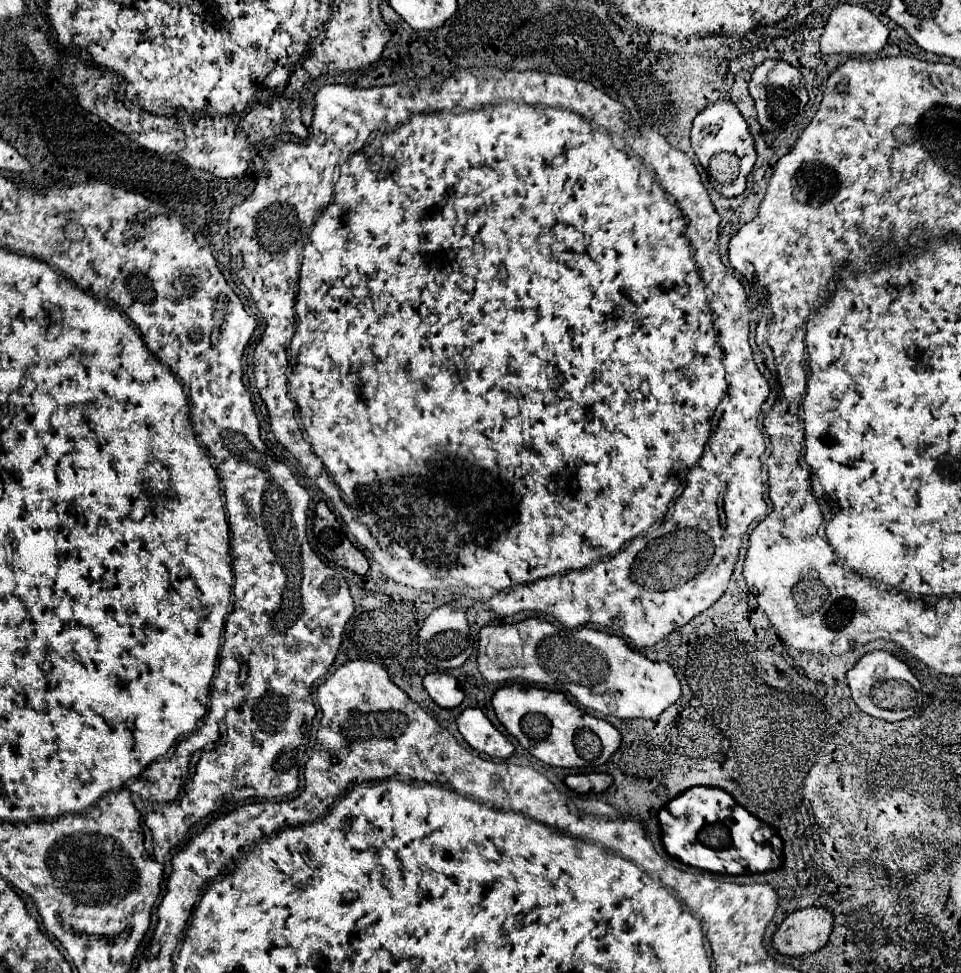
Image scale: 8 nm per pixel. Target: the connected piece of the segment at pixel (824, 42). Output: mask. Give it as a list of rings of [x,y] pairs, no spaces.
[[[839,4],[821,36],[821,54],[847,54],[847,56],[861,56],[861,54],[877,54],[883,50],[889,36],[889,28],[879,22],[877,16],[871,14],[869,8],[863,4]]]

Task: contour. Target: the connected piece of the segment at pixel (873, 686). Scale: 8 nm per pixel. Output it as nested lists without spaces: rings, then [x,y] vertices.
[[[875,650],[865,654],[849,672],[847,684],[851,688],[851,696],[859,710],[873,718],[881,718],[885,722],[899,722],[911,718],[919,704],[919,680],[911,674],[905,662],[897,660],[885,650]]]

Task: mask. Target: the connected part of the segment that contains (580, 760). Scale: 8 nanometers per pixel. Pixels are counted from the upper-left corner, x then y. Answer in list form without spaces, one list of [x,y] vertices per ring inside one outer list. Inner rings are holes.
[[[509,684],[493,694],[493,710],[507,732],[515,736],[525,750],[549,766],[585,768],[591,764],[605,764],[621,744],[621,734],[615,726],[581,712],[565,700],[565,694],[561,692]]]

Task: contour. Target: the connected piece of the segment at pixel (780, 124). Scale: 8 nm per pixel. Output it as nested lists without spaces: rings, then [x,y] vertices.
[[[765,60],[759,68],[755,68],[749,82],[749,92],[755,100],[759,124],[767,132],[793,128],[803,116],[803,108],[807,104],[807,90],[801,72],[783,60]]]

